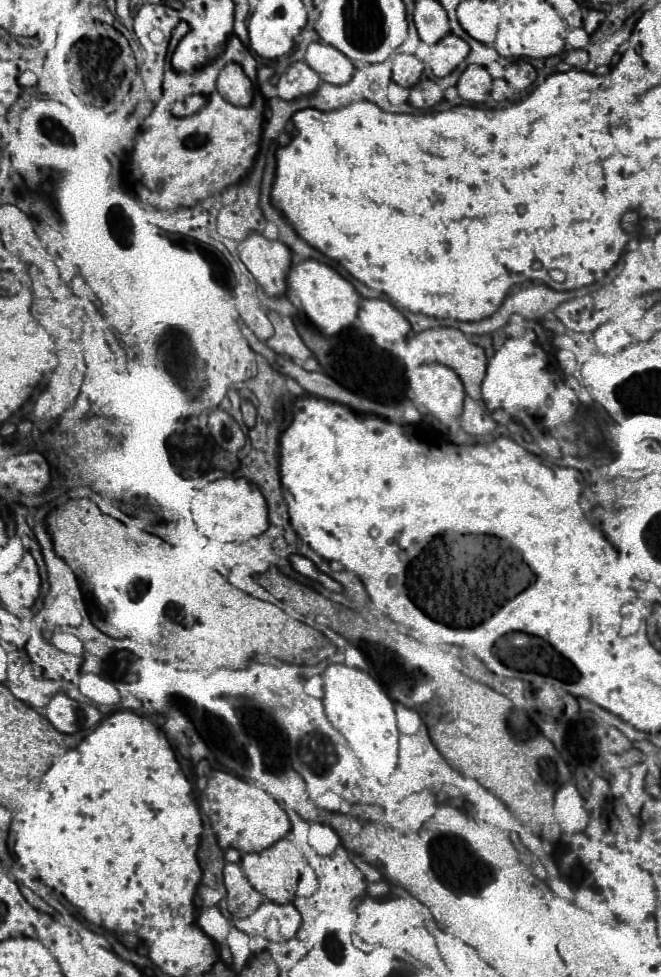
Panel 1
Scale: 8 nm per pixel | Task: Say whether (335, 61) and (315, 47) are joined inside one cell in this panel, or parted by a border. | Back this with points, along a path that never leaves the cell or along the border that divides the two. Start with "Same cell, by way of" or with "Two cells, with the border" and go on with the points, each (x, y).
Same cell, by way of (321, 57)

